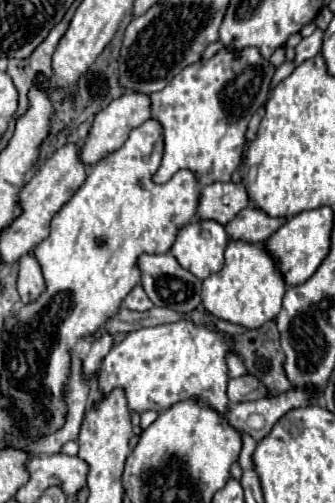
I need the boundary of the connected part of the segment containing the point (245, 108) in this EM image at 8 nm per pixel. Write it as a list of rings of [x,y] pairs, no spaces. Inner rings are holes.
[[[222,49],[212,59],[186,67],[162,91],[150,95],[152,119],[156,119],[164,129],[164,157],[152,181],[166,183],[176,171],[188,169],[196,175],[200,185],[212,185],[216,181],[228,183],[234,169],[240,165],[240,155],[246,149],[246,125],[270,95],[268,85],[274,71],[276,69],[270,65],[270,61],[262,59],[254,49],[246,49],[242,55],[230,55],[230,51]]]

